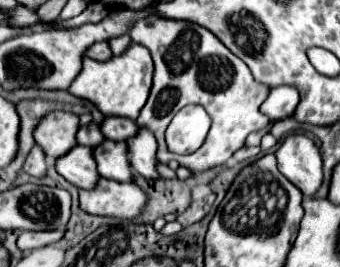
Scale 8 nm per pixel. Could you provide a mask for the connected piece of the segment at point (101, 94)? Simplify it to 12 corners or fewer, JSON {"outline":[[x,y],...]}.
{"outline":[[132,42],[84,58],[68,90],[102,114],[136,120],[152,86],[150,52]]}

